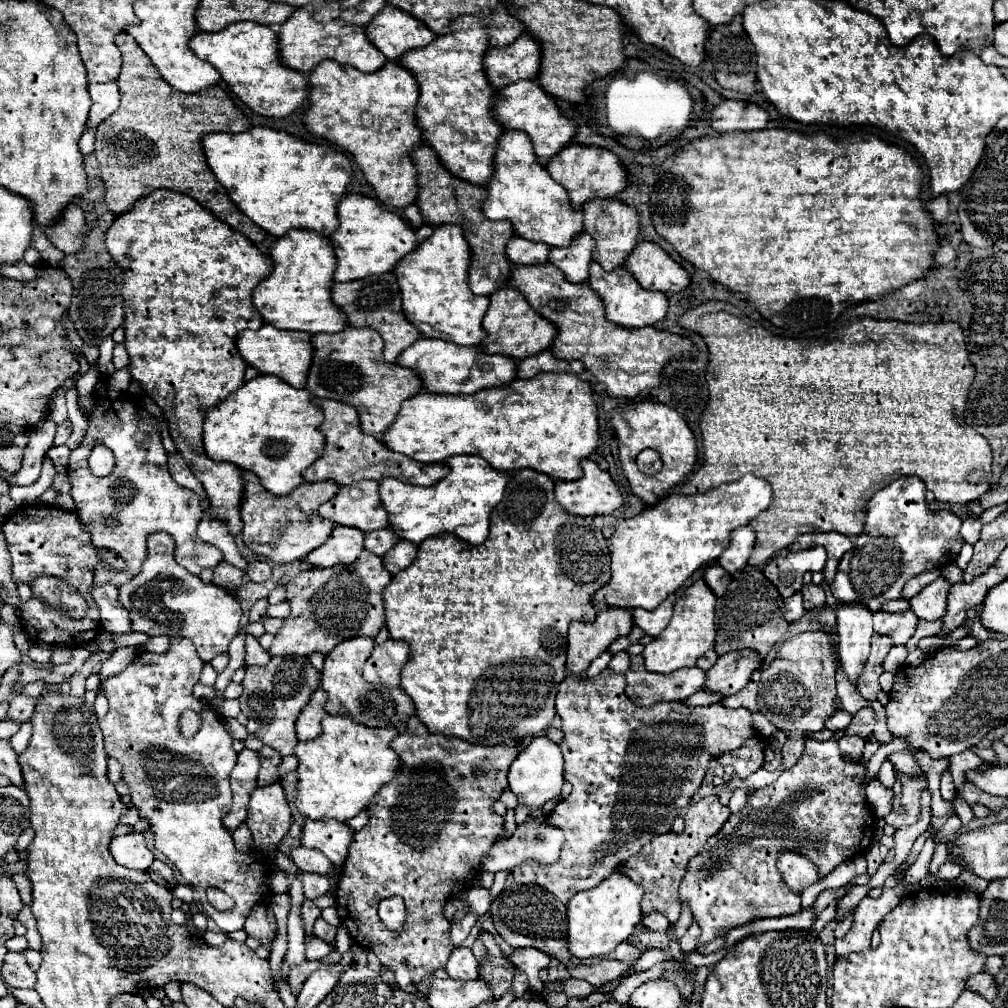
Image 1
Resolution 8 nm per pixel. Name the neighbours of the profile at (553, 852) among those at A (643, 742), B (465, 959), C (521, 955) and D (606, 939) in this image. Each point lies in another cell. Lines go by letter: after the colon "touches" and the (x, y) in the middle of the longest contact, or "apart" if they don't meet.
A: touches (559, 854)
B: apart
C: apart
D: apart

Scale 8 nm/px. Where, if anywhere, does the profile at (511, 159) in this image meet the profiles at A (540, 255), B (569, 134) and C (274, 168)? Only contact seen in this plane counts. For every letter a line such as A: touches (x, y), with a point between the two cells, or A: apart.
A: touches (533, 240)
B: touches (531, 142)
C: apart

